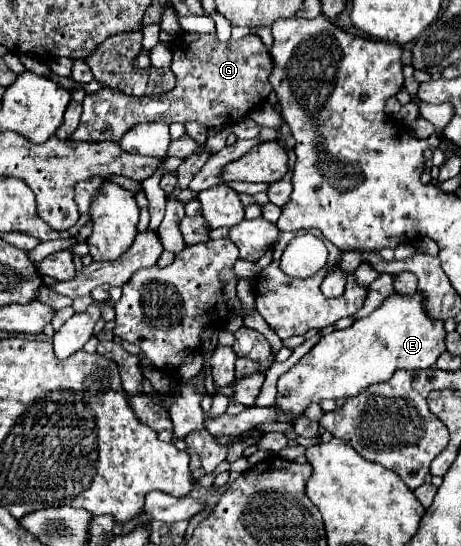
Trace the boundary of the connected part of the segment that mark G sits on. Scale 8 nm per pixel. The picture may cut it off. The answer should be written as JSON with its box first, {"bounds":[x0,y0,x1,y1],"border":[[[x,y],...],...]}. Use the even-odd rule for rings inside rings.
{"bounds":[69,33,273,141],"border":[[[181,33],[171,41],[171,69],[177,77],[173,91],[155,97],[127,97],[119,89],[103,87],[83,99],[83,115],[79,129],[69,137],[73,141],[119,141],[131,127],[143,121],[189,123],[199,121],[207,127],[237,123],[255,105],[263,103],[271,93],[267,81],[273,71],[273,61],[257,35],[247,35],[239,41],[221,43],[215,33]]]}

